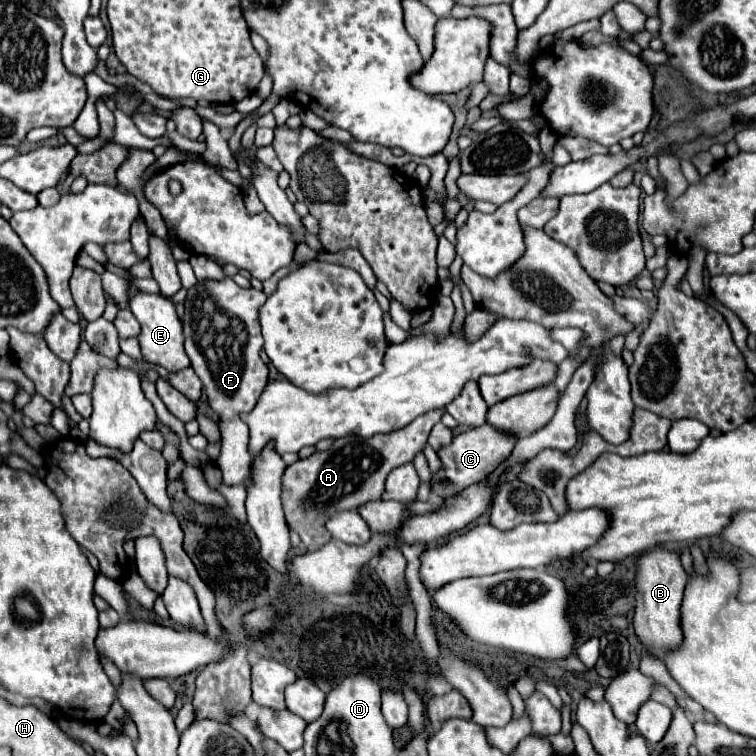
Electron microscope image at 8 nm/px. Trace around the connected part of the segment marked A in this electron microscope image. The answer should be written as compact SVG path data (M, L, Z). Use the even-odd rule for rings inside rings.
M444 410L426 412L390 434L378 434L372 438L338 438L330 450L314 452L310 458L288 466L282 476L282 508L288 524L300 534L300 538L304 538L304 546L316 550L332 540L326 530L326 520L330 520L332 514L360 508L366 502L376 502L380 494L384 494L384 482L390 470L404 462L412 462L414 454L424 448L432 426L440 422L442 412Z

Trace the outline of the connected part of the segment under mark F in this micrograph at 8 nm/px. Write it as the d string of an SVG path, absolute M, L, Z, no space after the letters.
M232 278L198 280L186 294L184 314L184 348L194 372L204 384L212 410L220 416L222 452L216 466L222 472L224 484L242 484L248 478L248 426L240 422L240 412L250 412L256 406L262 390L268 384L268 366L260 358L262 334L258 324L258 308L266 302L266 294L254 288L240 288Z

